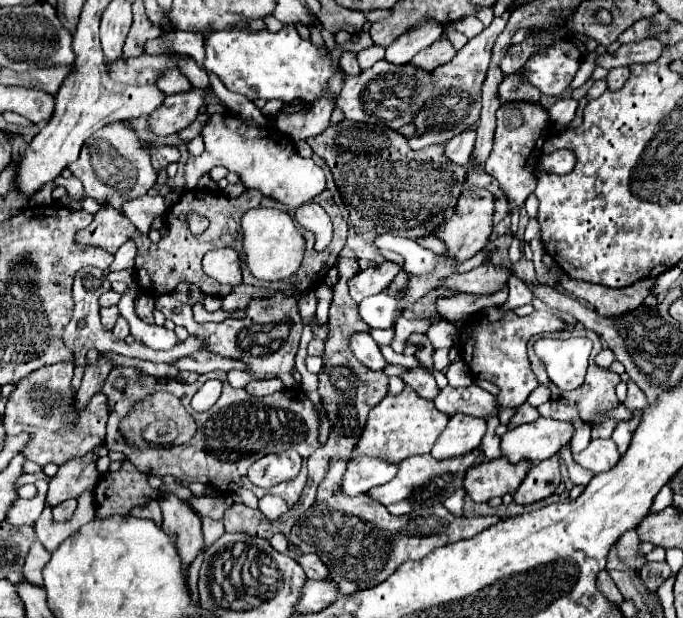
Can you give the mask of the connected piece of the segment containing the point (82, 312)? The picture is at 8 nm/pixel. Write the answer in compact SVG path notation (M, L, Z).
M87 267L83 271L79 271L75 275L75 295L73 295L73 301L75 301L75 315L71 317L69 325L65 327L63 331L63 343L67 349L73 351L75 355L75 368L74 376L72 378L72 387L75 395L77 394L83 373L85 373L85 367L87 367L87 361L85 361L85 355L89 349L97 349L97 351L115 351L115 353L121 353L121 355L127 355L127 357L139 357L139 359L147 359L147 361L153 361L153 363L175 363L179 361L181 357L187 357L187 355L193 355L193 353L201 353L201 351L207 351L203 345L203 341L199 341L199 337L187 337L181 345L175 345L171 351L153 351L149 347L143 347L139 343L133 343L133 345L127 345L127 343L121 343L113 337L113 333L105 331L103 325L101 325L101 317L99 317L99 297L103 293L107 293L111 289L111 283L107 281L105 273L101 269L93 269L93 267Z

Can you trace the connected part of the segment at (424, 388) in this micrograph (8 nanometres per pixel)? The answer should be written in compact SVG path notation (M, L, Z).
M409 369L409 373L401 375L401 379L405 383L409 383L425 399L435 399L439 395L439 387L437 387L433 375L423 369Z

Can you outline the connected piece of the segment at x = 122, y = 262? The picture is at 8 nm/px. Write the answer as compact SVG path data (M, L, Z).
M133 239L125 241L119 251L115 253L115 261L111 263L109 271L121 271L121 269L133 269L135 263L135 255L137 255L137 245Z

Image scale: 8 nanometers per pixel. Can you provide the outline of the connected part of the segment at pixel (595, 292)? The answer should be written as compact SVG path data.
M559 271L557 279L559 279L559 285L563 289L567 289L567 293L571 293L577 299L581 299L583 303L591 305L597 313L601 313L605 317L621 315L631 309L637 309L643 303L643 299L649 295L649 289L655 283L655 279L641 279L629 287L611 289L611 287L571 279L563 271Z

